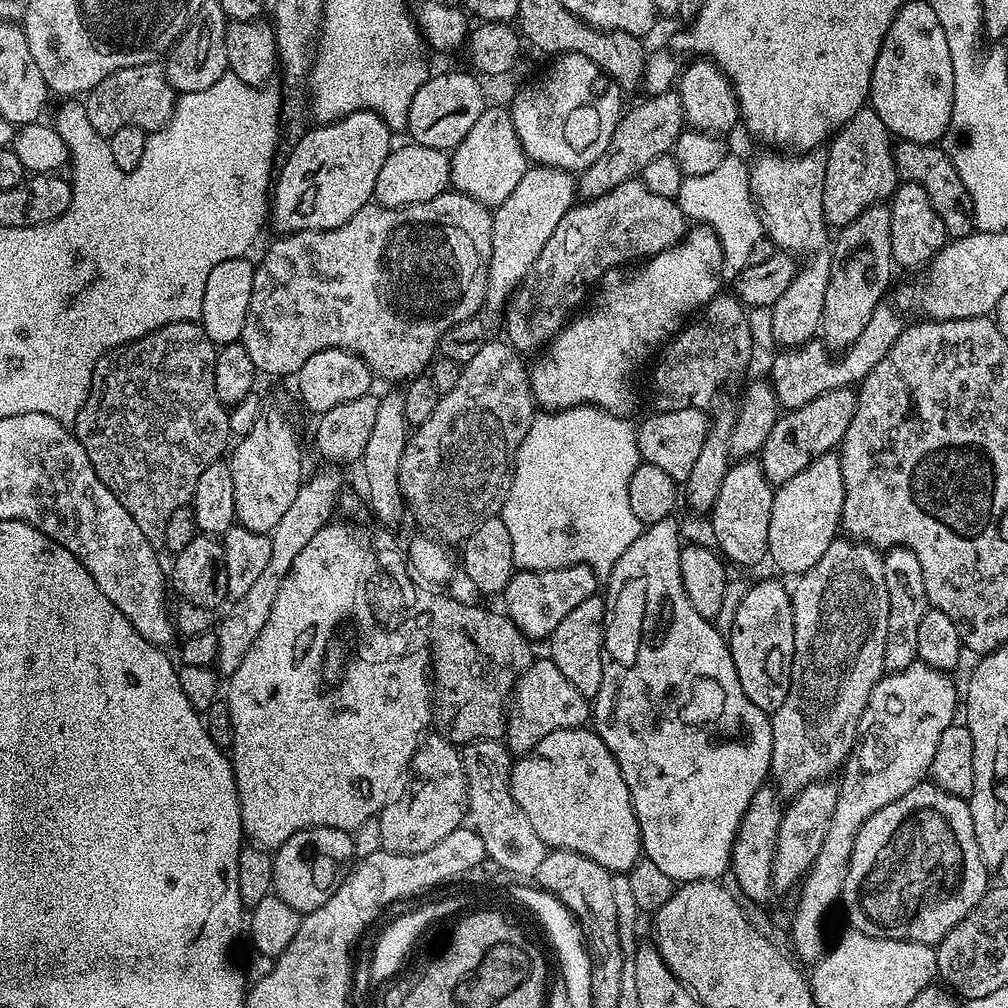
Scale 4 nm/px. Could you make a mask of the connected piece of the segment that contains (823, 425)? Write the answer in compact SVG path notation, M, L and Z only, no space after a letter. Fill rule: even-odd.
M851 387L835 388L801 408L785 411L774 422L774 430L770 430L770 438L758 453L758 459L768 481L774 486L785 484L794 474L806 470L810 462L819 456L827 456L839 449L842 438L846 434L846 426L850 426L850 418L854 418L856 409L856 392Z

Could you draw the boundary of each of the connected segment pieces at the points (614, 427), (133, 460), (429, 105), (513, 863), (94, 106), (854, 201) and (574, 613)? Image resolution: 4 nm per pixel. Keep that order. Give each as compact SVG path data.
M581 406L578 408L562 408L559 412L541 411L532 417L530 430L526 430L526 438L522 438L522 446L514 449L514 463L512 466L512 481L510 490L506 494L504 509L500 512L500 519L506 522L506 531L510 534L510 546L512 547L512 562L517 569L526 572L538 570L554 570L555 568L569 568L575 564L585 564L592 568L592 573L597 581L606 582L614 570L614 562L630 550L634 538L638 538L642 526L638 518L634 518L634 510L630 510L630 474L642 463L640 451L636 445L636 428L631 419L616 416L613 412L603 412L595 406Z
M183 320L148 332L142 338L133 340L131 344L124 344L120 348L111 348L109 352L102 353L92 371L92 385L88 391L86 402L80 408L74 425L74 434L82 446L82 450L86 450L86 458L90 458L90 466L94 466L98 478L102 478L102 482L115 494L118 502L122 502L122 506L126 506L130 518L134 518L134 523L138 525L138 530L142 530L142 534L146 534L146 538L153 542L163 541L166 534L166 521L170 519L170 514L174 514L174 510L187 508L191 505L192 495L198 486L198 478L202 478L202 470L206 470L206 466L217 463L223 457L220 455L224 451L224 455L229 451L229 409L220 401L214 390L214 366L216 365L217 351L217 345L213 344L209 336L204 333L204 327L199 322Z
M471 71L468 72L440 72L429 75L427 82L418 86L414 94L414 102L410 102L410 114L408 115L407 135L410 134L411 143L451 150L456 148L470 134L470 126L478 122L478 114L482 114L486 107L484 92L480 89L481 81Z
M503 739L475 740L463 745L460 757L468 783L468 816L471 827L482 838L485 857L495 862L501 873L513 872L516 878L535 877L538 866L542 866L542 858L546 858L550 849L538 838L534 826L530 826L530 818L522 814L522 806L514 802L508 784L514 756L507 743Z
M153 62L126 66L110 74L87 93L83 106L90 126L107 138L114 134L114 130L122 130L122 126L138 126L143 132L157 132L172 117L177 95L164 76L163 63Z
M871 106L860 108L858 114L854 114L854 118L850 118L850 122L846 122L843 128L831 137L826 148L828 153L826 182L822 186L822 210L824 211L824 219L829 225L843 226L854 222L854 218L858 218L858 214L862 214L877 202L887 201L896 191L898 177L896 163L892 157L893 147L894 137L892 133L888 131L882 118L878 118L878 114Z
M603 595L586 598L579 606L574 606L558 626L554 626L552 635L546 641L547 655L562 670L562 674L573 685L578 694L586 698L595 698L598 686L602 686L602 662L604 661L604 621L608 605Z

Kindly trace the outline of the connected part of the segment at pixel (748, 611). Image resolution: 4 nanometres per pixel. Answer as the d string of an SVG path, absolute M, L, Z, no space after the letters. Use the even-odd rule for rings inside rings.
M776 580L753 583L734 614L732 633L726 637L728 649L734 658L734 670L738 670L738 682L746 690L746 698L758 706L758 710L773 713L786 702L790 690L790 674L794 658L794 610L792 593Z

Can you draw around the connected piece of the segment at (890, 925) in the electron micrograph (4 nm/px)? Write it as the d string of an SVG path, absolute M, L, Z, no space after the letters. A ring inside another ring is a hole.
M925 782L914 786L910 794L902 794L902 798L890 802L890 806L882 806L858 830L840 900L855 931L935 946L974 910L990 887L988 876L990 869L982 862L982 854L978 854L978 838L974 838L974 818L970 818L967 799Z

